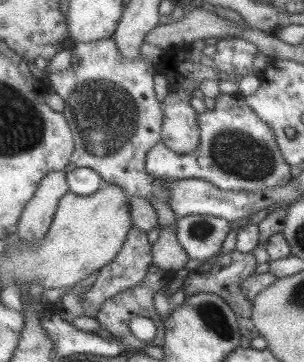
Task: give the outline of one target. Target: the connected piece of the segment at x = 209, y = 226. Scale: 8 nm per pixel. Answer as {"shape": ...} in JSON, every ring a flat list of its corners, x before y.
{"shape":[[185,215,175,220,176,238,191,264,217,257,231,225,212,215]]}

